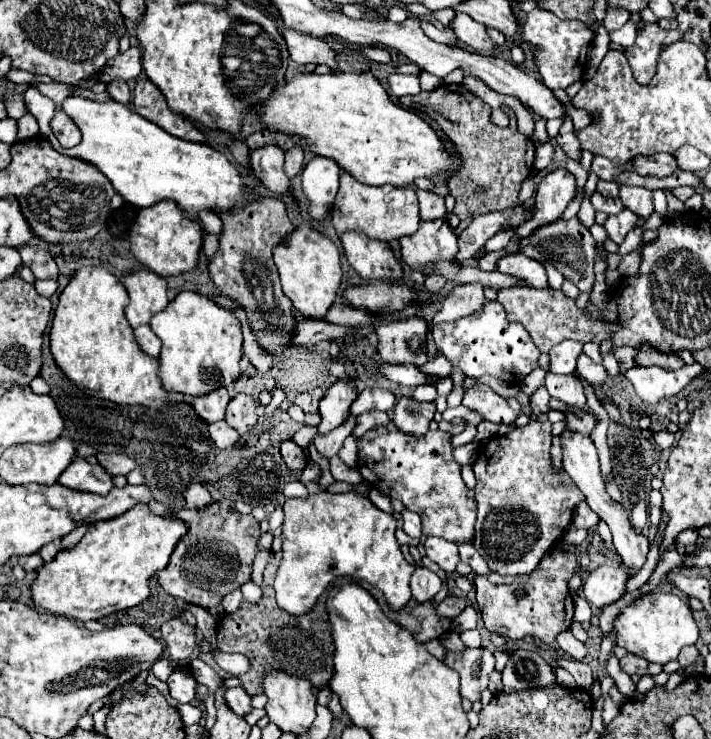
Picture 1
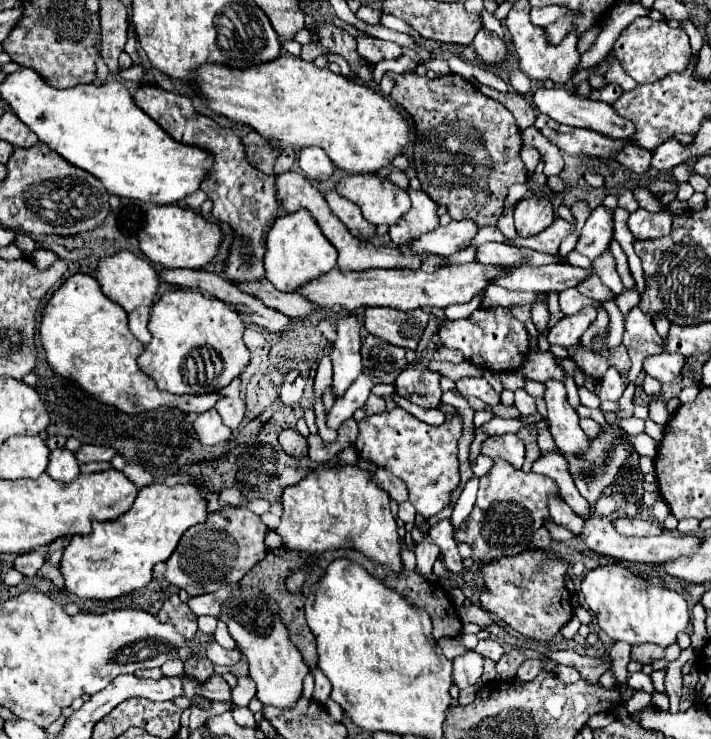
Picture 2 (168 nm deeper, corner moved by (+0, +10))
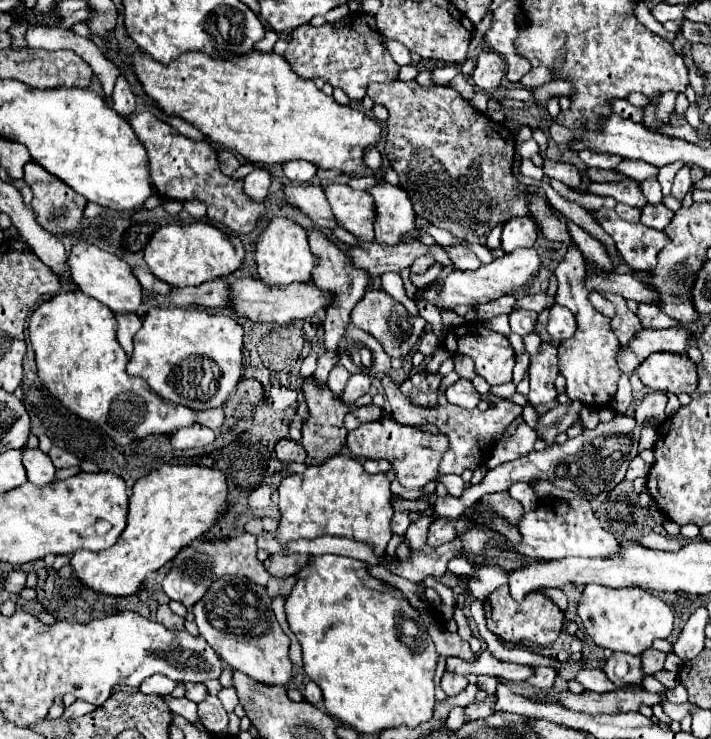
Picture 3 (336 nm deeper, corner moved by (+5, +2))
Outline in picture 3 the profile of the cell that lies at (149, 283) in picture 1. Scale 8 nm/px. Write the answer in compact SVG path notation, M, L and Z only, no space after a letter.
M78 243L70 251L68 265L70 265L72 279L78 285L78 289L82 293L98 299L100 303L110 307L114 313L134 313L140 307L142 297L144 297L142 285L136 281L132 267L124 259L120 259L120 257L108 253L108 251L102 251L94 245Z

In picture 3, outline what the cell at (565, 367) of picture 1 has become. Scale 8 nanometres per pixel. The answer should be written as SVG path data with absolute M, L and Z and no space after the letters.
M554 305L550 309L550 317L548 317L546 329L548 329L552 341L560 343L560 341L572 337L572 333L576 333L576 319L566 307Z

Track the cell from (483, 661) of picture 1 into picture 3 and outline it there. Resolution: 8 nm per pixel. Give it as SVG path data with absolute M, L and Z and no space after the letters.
M446 671L442 677L442 691L446 695L458 695L466 685L468 685L468 679L464 675L456 675L456 673Z

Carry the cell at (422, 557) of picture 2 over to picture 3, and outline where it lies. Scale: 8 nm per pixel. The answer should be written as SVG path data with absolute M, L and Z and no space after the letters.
M422 515L414 523L410 523L406 539L410 541L412 549L420 549L420 545L426 545L426 533L428 533L428 527L432 521L434 519L430 515Z

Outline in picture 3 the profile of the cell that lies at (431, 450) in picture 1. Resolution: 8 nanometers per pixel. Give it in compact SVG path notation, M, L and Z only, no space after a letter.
M380 417L374 423L360 425L354 431L348 431L348 449L358 459L386 459L392 463L396 479L406 489L418 489L438 477L438 463L448 447L448 439L438 433L412 429L406 425L396 425L390 417Z

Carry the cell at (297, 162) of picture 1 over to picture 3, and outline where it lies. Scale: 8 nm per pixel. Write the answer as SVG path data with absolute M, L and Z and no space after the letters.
M254 169L250 175L244 177L244 193L248 195L250 201L262 203L264 197L268 195L270 187L270 173L266 169Z

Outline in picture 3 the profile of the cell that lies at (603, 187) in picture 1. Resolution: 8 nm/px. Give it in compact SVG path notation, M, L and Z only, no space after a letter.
M544 159L542 169L544 169L544 175L546 175L546 177L558 179L558 181L562 181L562 183L568 185L568 187L580 187L580 183L582 183L582 175L580 175L580 171L578 171L574 165L556 163L556 161Z

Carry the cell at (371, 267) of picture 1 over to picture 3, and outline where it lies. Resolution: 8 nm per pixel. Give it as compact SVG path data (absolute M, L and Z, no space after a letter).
M290 183L284 187L284 195L286 195L286 203L290 207L296 207L310 221L314 221L320 229L330 231L336 227L336 221L332 221L332 209L328 209L328 201L326 201L320 185Z

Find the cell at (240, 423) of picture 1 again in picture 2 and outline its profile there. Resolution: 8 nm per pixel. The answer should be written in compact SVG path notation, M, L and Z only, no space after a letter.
M221 397L217 401L217 411L223 419L225 425L229 425L231 429L237 429L245 417L245 401L243 399L231 399L231 397Z

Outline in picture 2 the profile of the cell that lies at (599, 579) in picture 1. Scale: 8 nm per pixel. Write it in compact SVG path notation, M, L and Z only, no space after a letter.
M619 563L591 569L581 581L581 593L589 611L595 613L599 627L613 641L625 641L629 645L655 643L659 647L669 647L677 641L677 635L691 625L691 613L681 593L665 587L651 587Z

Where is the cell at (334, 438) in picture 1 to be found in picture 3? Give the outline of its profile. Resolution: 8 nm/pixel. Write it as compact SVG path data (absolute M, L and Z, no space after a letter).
M358 373L358 375L352 375L342 397L344 397L344 403L350 403L354 399L358 399L360 395L366 395L370 389L370 375L366 373Z

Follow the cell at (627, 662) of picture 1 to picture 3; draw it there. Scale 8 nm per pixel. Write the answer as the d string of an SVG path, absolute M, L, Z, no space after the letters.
M648 649L642 653L642 669L646 675L654 675L656 671L662 671L664 669L664 659L666 659L666 653L662 651L656 651L656 649Z

